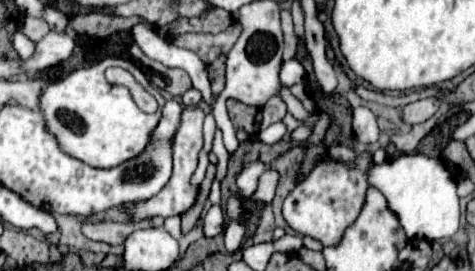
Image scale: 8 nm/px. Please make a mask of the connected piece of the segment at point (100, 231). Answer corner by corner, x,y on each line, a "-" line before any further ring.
149,217
139,223
83,223
83,235
93,239
93,241
103,241
109,245
123,245
125,239
137,231
137,229
147,229
147,227
161,227
163,217

